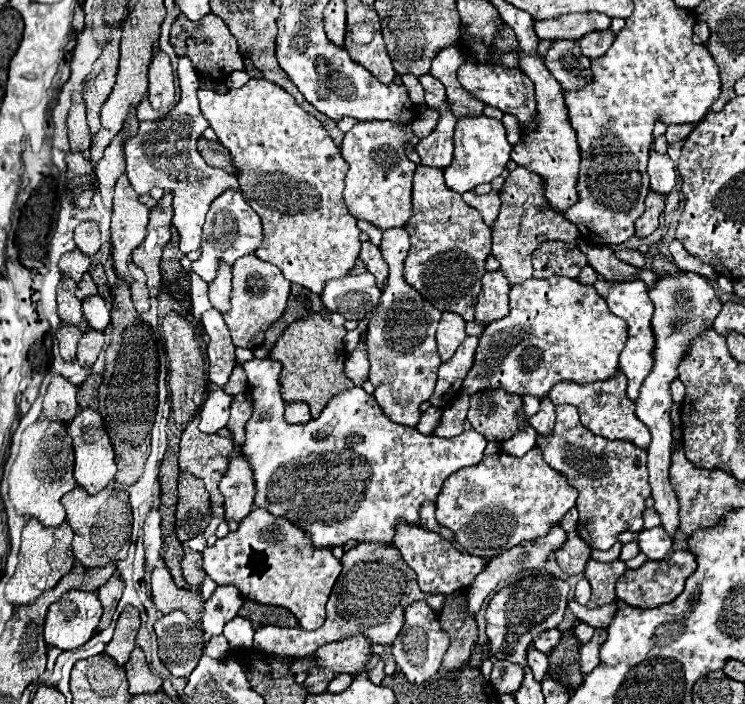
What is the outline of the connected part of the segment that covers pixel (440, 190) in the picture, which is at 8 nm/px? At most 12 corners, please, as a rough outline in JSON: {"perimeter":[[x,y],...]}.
{"perimeter":[[440,168],[414,172],[404,280],[474,320],[492,254]]}

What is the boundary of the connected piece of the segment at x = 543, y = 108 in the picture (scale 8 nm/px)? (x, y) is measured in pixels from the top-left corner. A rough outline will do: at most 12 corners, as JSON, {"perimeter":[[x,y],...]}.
{"perimeter":[[520,54],[536,86],[536,128],[510,156],[542,176],[562,214],[580,200],[578,134],[564,88],[540,56]]}

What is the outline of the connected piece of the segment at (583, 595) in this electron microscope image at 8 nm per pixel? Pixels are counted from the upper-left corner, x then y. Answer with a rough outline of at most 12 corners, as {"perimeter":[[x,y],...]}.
{"perimeter":[[586,578],[576,584],[574,596],[580,604],[590,600]]}

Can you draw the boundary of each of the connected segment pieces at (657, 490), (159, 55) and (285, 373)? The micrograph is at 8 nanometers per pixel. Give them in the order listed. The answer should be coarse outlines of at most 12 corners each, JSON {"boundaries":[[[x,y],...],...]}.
{"boundaries":[[[700,274],[650,288],[656,362],[636,416],[648,426],[654,508],[674,536],[678,498],[670,382],[688,342],[714,322],[718,294]],[[156,52],[148,70],[154,110],[174,108],[172,66]],[[328,314],[290,324],[270,350],[284,402],[318,418],[344,374],[346,328]]]}

